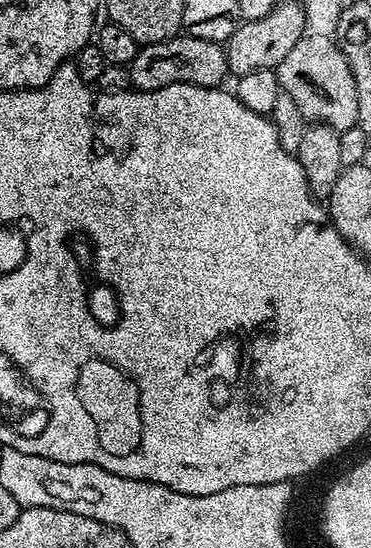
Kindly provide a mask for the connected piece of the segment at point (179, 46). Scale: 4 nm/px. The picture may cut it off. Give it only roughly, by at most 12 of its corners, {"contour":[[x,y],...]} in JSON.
{"contour":[[186,35],[144,45],[129,66],[148,93],[229,77],[220,42]]}

